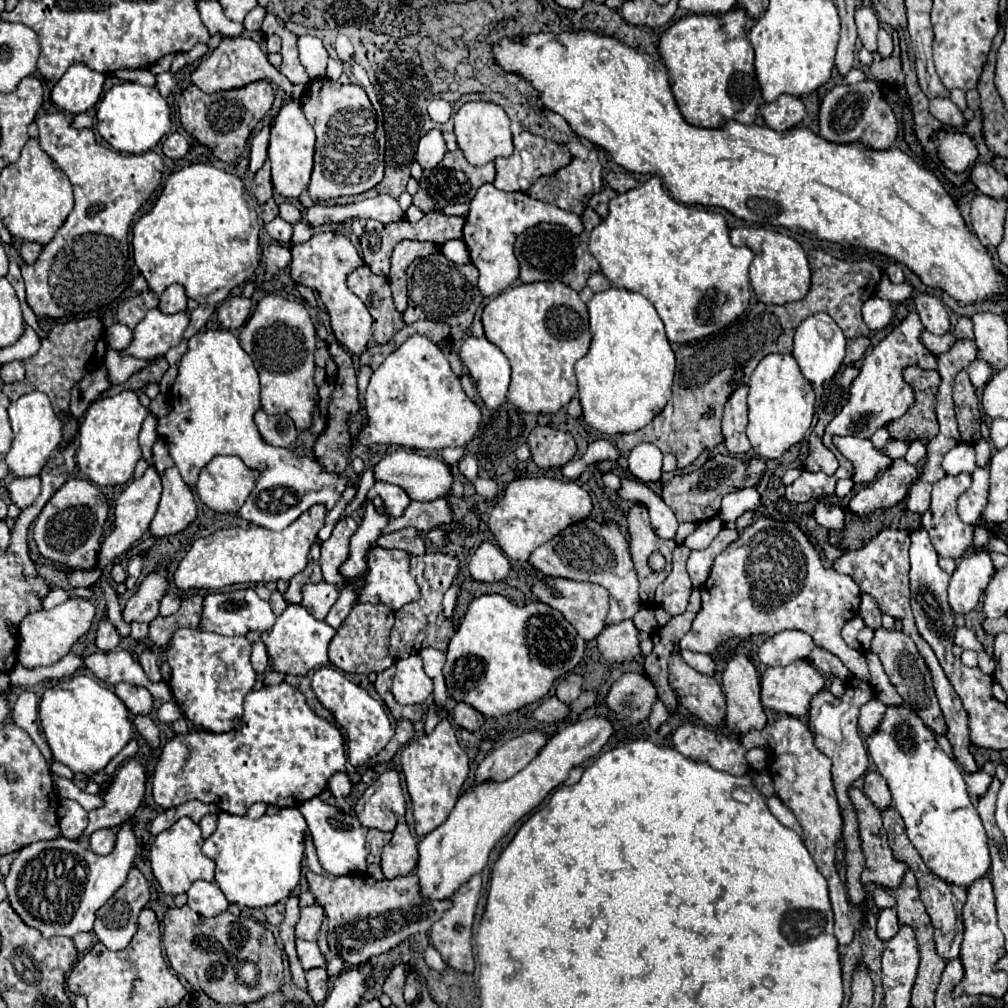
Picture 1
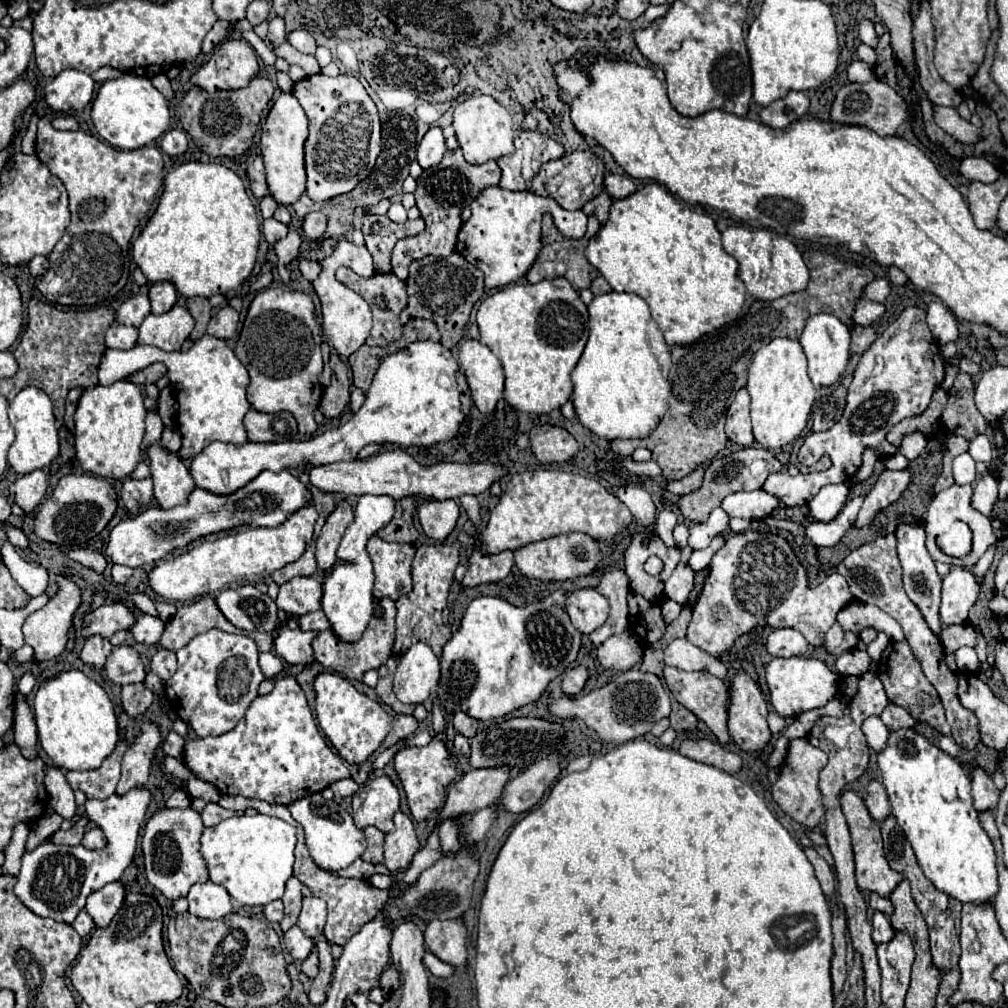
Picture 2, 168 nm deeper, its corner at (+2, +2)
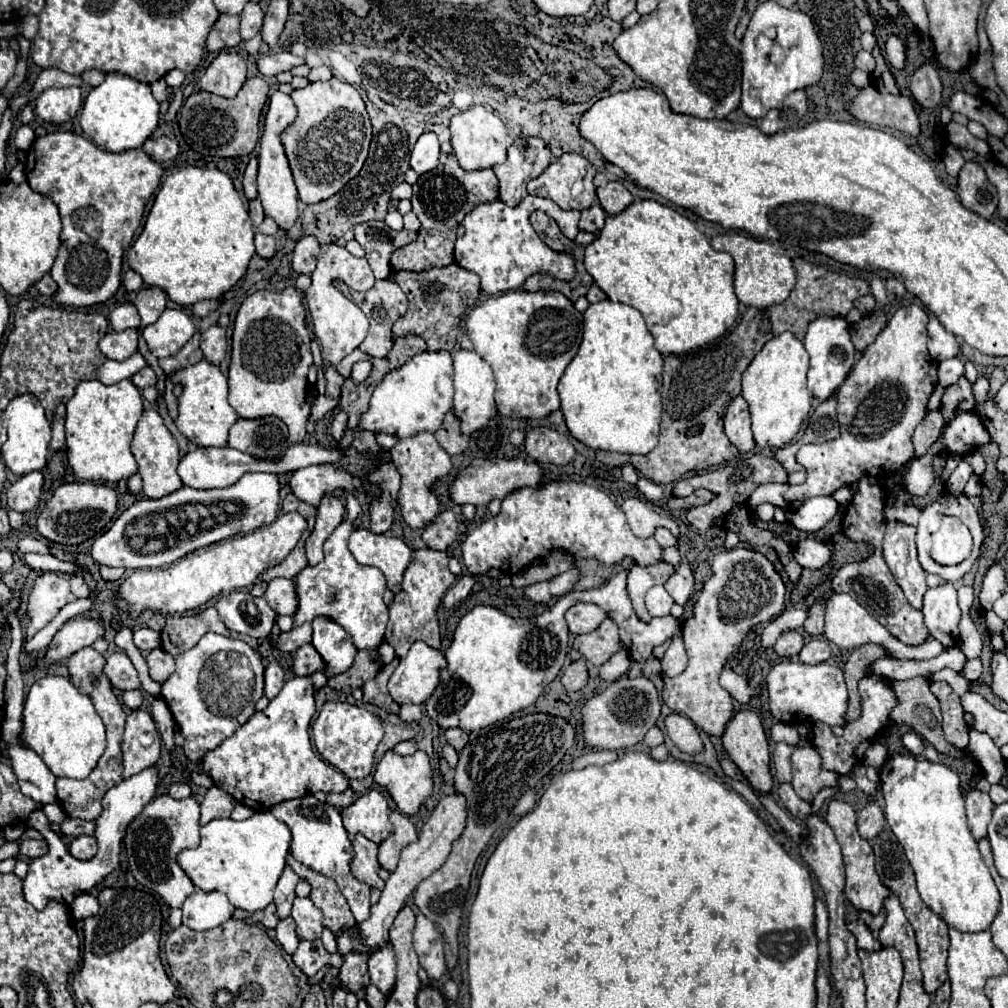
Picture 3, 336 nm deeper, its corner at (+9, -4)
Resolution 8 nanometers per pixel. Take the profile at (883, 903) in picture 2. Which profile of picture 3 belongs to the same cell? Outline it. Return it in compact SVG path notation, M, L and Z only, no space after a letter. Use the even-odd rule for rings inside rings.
M861 912L861 920L869 926L869 930L873 934L877 934L881 930L881 926L885 924L885 912L879 912L879 914L869 914L869 912Z

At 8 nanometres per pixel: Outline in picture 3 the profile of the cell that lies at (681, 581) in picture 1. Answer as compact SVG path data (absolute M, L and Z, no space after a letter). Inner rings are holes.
M683 560L681 566L675 570L675 574L667 580L665 590L673 596L677 604L685 604L693 594L693 572L689 568L689 562Z

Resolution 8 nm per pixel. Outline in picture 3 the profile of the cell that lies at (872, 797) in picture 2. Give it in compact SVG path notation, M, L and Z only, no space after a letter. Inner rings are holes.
M869 802L859 814L857 814L857 828L861 838L873 840L885 826L885 814L879 808L877 802Z

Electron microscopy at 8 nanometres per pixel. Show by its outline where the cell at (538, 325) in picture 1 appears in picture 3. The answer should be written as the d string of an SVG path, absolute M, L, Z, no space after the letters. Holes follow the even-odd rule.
M513 290L485 300L475 306L465 322L467 336L475 346L475 352L493 368L495 374L495 404L503 416L513 418L545 418L559 408L557 384L567 364L581 344L581 314L573 308L561 292L525 292Z

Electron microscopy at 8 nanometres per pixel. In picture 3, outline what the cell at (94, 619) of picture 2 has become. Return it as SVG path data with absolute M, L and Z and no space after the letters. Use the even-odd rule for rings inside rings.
M73 618L53 636L45 652L47 662L61 662L75 654L81 648L91 646L97 638L103 636L103 626L93 618Z

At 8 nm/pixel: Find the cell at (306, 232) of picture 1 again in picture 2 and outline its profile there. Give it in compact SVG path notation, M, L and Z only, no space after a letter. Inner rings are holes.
M290 230L286 238L282 238L282 240L278 240L274 244L274 250L276 250L276 256L278 256L277 271L282 282L286 285L291 281L290 273L286 266L290 264L292 258L298 256L300 246L302 246L302 238L300 238L300 234L296 230Z

